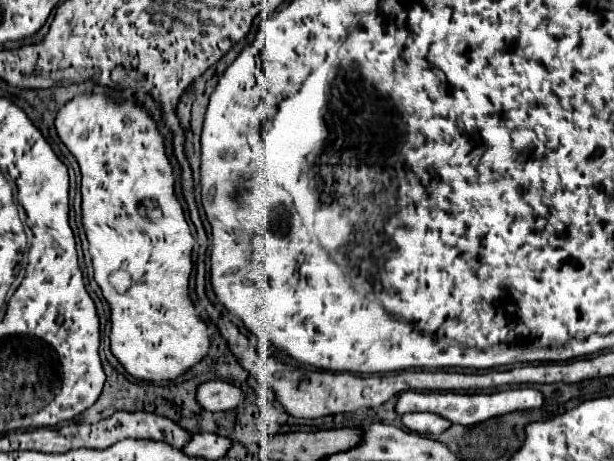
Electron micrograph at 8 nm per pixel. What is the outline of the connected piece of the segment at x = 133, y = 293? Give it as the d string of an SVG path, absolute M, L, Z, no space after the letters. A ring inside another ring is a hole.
M88 95L88 97L74 97L70 103L66 103L56 117L56 131L58 137L62 139L62 143L68 147L68 151L76 157L80 171L82 171L82 223L86 229L86 237L90 241L90 255L92 255L92 267L94 267L94 279L102 289L102 295L106 297L106 301L110 303L112 309L112 333L110 333L110 349L114 353L114 357L122 363L122 367L134 375L136 379L146 379L146 381L168 381L168 379L176 379L178 375L182 375L186 369L190 369L194 363L198 363L210 349L210 333L206 323L198 317L198 311L194 309L190 297L188 297L188 277L192 271L192 259L190 259L190 249L192 249L192 235L190 235L190 227L184 219L184 211L182 205L178 203L176 195L174 195L174 171L172 165L164 153L164 141L162 135L154 123L154 119L136 103L116 103L112 99L106 99L102 95ZM124 269L132 275L132 287L126 293L118 293L108 277L112 271Z

